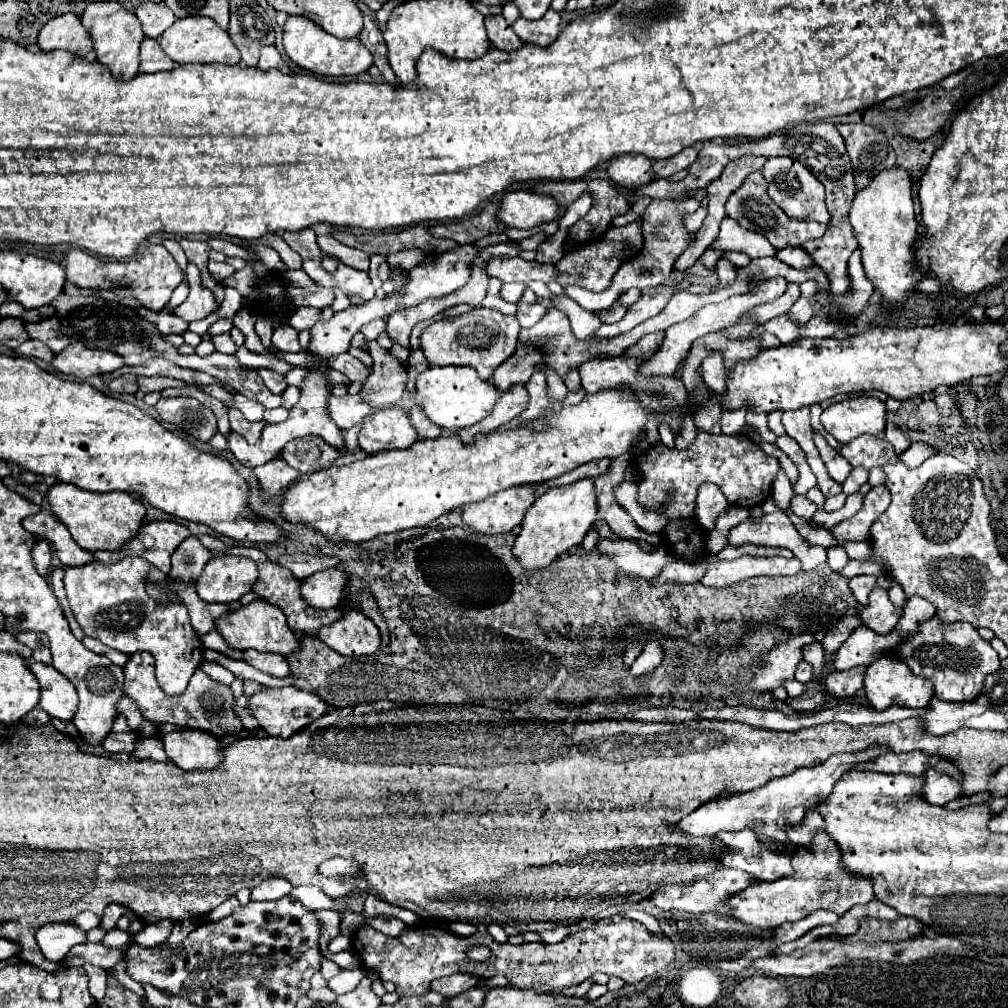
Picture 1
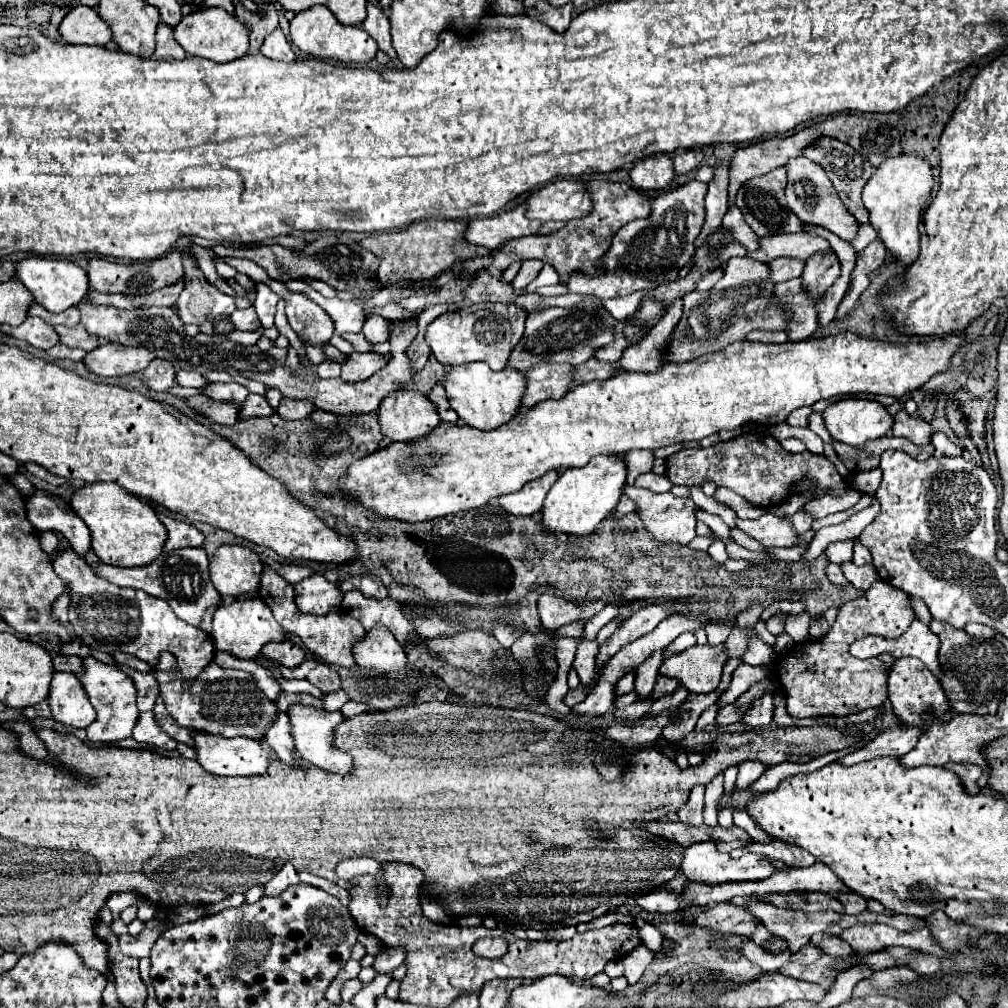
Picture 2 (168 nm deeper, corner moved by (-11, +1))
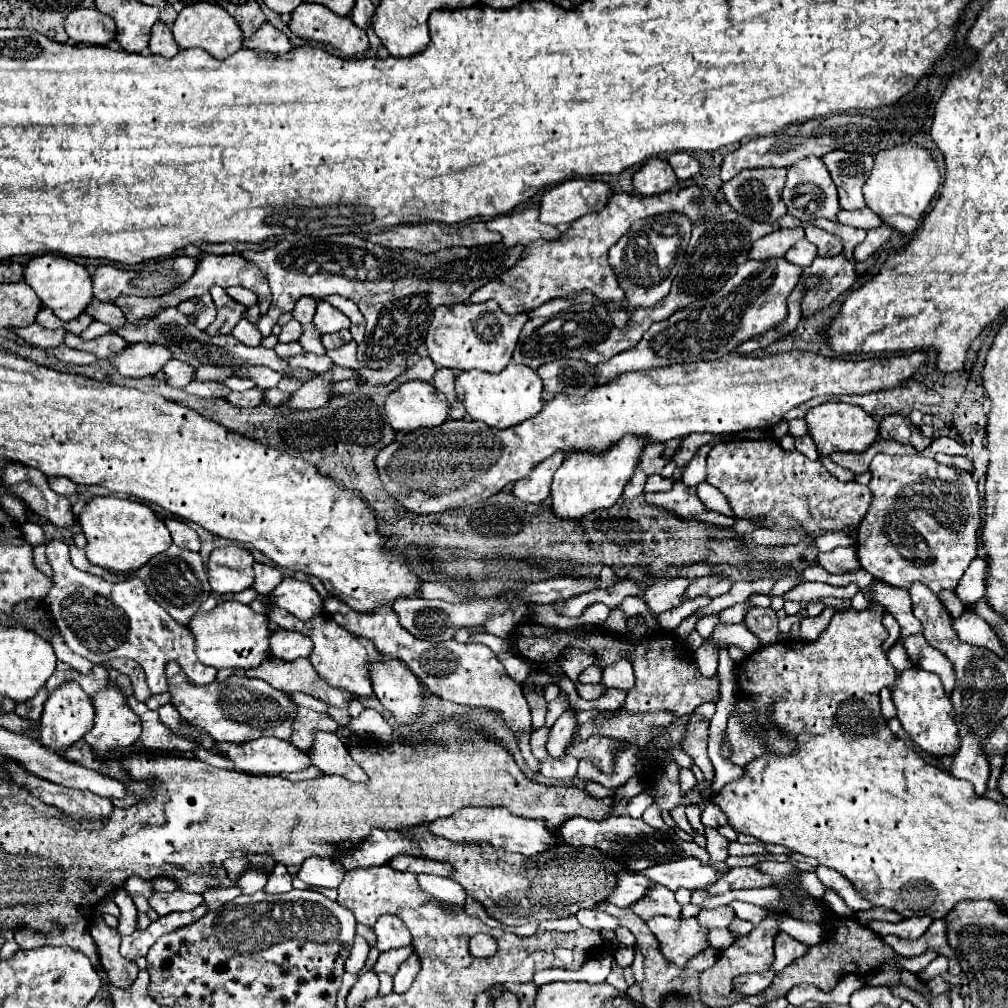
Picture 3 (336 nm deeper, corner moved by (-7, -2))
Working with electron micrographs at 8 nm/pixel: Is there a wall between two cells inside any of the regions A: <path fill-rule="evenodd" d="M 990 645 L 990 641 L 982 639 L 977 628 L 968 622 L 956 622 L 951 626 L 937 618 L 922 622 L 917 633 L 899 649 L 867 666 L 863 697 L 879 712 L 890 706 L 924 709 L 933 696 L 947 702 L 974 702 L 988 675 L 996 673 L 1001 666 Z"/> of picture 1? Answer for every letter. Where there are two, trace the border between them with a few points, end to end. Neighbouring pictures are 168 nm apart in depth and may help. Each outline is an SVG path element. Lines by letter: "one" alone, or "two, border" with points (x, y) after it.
A: two, border (890, 655), (900, 658), (917, 676), (927, 678), (933, 685), (934, 695)

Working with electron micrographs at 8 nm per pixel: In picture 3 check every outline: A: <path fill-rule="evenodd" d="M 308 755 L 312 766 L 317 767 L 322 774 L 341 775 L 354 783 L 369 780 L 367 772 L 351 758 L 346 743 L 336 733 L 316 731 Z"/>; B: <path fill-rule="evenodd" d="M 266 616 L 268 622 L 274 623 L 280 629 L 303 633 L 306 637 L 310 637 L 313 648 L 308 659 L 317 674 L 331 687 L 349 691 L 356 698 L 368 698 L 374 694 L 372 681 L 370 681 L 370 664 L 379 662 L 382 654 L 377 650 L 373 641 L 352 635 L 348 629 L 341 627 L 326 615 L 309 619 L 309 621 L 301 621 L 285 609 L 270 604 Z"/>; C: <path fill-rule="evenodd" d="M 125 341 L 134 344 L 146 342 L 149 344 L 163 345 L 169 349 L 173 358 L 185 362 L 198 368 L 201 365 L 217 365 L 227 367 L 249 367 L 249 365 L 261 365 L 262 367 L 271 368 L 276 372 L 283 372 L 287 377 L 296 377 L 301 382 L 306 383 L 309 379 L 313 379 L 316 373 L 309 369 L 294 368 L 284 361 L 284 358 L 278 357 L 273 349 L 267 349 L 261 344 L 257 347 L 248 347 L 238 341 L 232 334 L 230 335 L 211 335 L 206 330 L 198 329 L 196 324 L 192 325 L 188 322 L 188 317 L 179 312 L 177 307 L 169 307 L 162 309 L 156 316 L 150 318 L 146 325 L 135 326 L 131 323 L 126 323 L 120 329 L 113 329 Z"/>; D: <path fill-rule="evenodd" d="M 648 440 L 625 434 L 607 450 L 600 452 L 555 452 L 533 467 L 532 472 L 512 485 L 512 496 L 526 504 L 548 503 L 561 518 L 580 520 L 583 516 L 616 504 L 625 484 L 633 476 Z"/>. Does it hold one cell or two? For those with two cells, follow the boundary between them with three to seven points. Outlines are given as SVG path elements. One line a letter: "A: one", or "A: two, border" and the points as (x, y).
A: one
B: one
C: one
D: two, border (567, 453), (553, 473), (548, 501)

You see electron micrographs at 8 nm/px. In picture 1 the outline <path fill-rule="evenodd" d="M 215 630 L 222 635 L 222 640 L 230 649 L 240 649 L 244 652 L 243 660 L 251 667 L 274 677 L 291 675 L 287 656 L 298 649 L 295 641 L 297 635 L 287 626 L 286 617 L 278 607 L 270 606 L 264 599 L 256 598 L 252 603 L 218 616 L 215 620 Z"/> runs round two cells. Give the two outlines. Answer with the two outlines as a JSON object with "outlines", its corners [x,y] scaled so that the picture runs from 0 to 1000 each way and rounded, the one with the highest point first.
{"outlines":[[[[254,593],[250,598],[245,598],[216,611],[213,615],[213,625],[220,630],[222,638],[228,644],[254,645],[270,649],[287,651],[295,646],[294,632],[292,627],[285,621],[284,612],[276,602],[268,601],[262,594]]],[[[244,645],[241,650],[241,655],[246,660],[261,668],[266,668],[277,673],[289,670],[285,651],[278,650],[277,648],[270,649],[254,645]]]]}

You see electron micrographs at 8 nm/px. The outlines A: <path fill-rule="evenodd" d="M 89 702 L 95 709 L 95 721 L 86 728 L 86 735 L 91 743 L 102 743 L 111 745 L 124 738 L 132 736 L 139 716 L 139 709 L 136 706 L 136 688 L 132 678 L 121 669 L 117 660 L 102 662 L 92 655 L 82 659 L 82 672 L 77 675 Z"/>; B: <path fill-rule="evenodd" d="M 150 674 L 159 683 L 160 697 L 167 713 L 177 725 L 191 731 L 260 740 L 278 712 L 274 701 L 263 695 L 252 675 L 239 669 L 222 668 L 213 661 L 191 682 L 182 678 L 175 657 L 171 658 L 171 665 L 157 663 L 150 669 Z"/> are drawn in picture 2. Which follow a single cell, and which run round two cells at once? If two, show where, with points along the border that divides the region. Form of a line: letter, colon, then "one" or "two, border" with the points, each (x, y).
A: one
B: one

